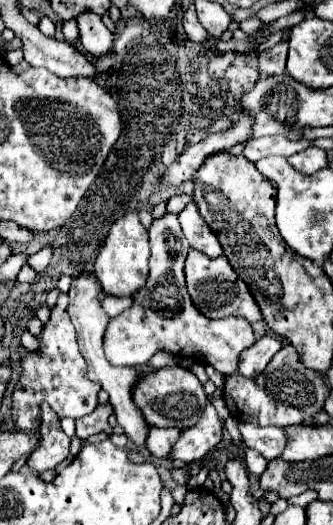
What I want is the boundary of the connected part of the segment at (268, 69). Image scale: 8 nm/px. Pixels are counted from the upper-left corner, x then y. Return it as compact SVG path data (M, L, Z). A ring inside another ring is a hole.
M280 41L272 49L258 55L258 69L262 75L282 75L286 69L286 55L288 55L288 43Z

